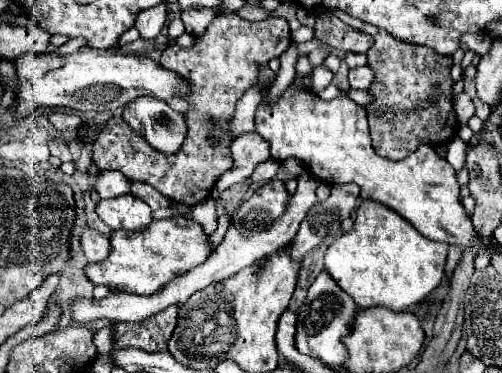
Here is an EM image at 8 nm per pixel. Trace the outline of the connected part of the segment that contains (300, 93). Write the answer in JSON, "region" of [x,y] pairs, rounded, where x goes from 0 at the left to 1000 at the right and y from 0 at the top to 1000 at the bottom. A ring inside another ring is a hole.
{"region":[[[546,212],[514,228],[522,244],[522,276],[510,298],[506,340],[538,383],[542,426],[566,432],[574,421],[590,421],[641,485],[661,496],[709,491],[721,507],[721,534],[741,534],[777,555],[821,598],[821,609],[849,641],[884,646],[920,668],[960,662],[960,651],[952,651],[952,630],[944,630],[936,582],[912,534],[916,496],[908,485],[908,458],[888,426],[873,421],[857,389],[833,394],[833,405],[801,432],[765,426],[749,416],[737,389],[725,287],[709,282],[685,249],[661,271],[641,271],[618,239],[578,228],[546,287],[538,287],[530,260]]]}

